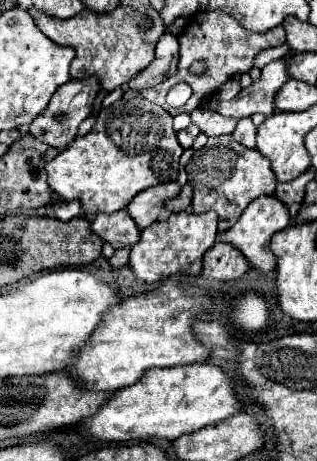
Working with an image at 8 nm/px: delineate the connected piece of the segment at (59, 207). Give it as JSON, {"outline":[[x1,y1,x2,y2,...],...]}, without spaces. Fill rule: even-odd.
{"outline":[[55,201,51,207,53,207,55,217,61,221,69,221,69,219,81,215,81,203,77,203,77,201]]}

